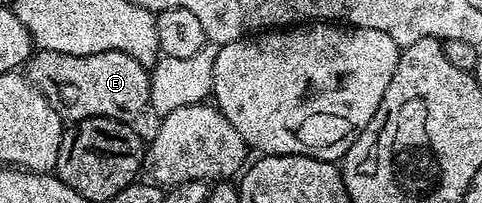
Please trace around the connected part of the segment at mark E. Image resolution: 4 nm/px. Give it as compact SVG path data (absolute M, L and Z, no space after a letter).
M36 50L25 64L27 80L42 93L45 101L57 109L68 124L89 117L109 117L135 121L151 101L151 73L129 53L106 51L96 55L70 55L56 51Z

